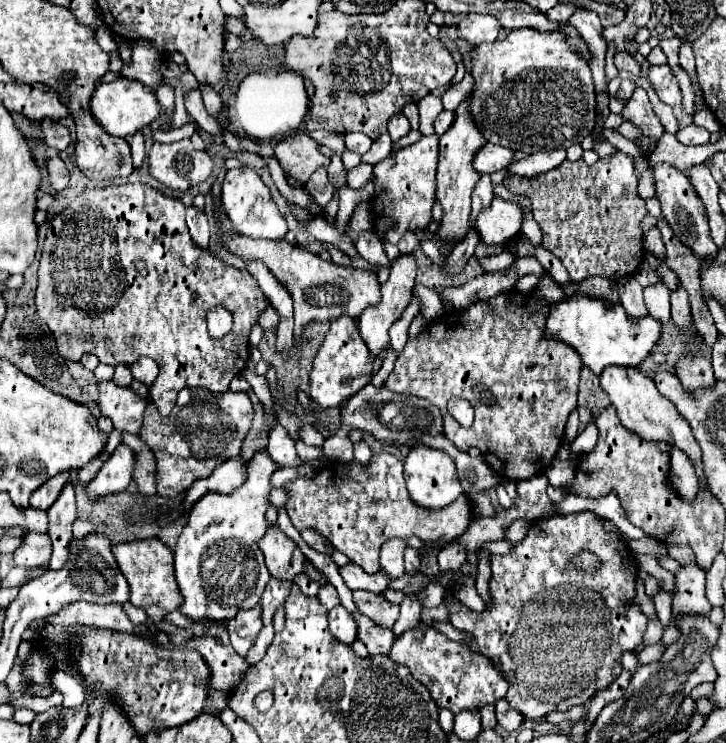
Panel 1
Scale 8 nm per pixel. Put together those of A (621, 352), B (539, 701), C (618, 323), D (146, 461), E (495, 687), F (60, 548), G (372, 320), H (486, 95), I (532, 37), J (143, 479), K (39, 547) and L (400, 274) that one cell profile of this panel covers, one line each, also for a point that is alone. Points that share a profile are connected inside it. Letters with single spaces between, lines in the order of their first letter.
A C
B
D J
E
F
G L
H I
K

